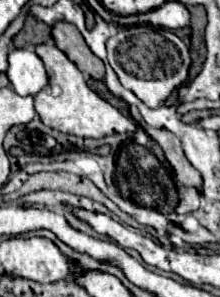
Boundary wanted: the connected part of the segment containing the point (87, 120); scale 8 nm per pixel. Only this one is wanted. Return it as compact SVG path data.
M49 39L47 43L41 43L35 47L35 53L45 65L49 83L35 95L35 111L41 117L41 121L47 127L53 127L63 133L71 133L77 137L91 137L91 139L101 139L105 135L113 133L123 133L123 135L133 135L135 133L135 123L129 117L123 117L113 105L103 101L89 85L85 83L81 71L71 63L63 51L55 47L55 43Z

